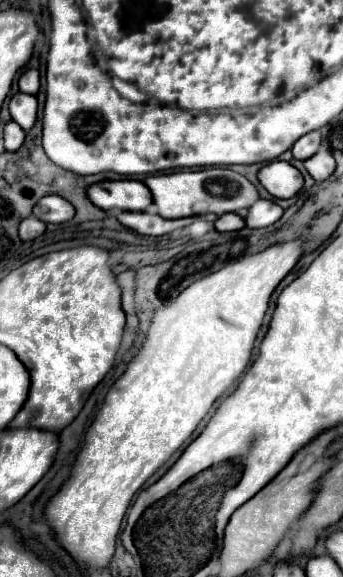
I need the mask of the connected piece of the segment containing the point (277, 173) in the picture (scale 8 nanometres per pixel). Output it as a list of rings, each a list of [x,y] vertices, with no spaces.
[[[281,160],[263,166],[257,178],[263,184],[263,188],[275,198],[291,198],[303,188],[301,172],[289,162],[281,162]]]

